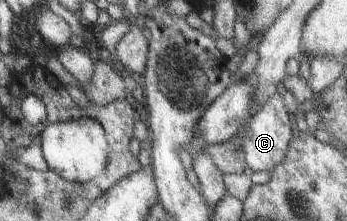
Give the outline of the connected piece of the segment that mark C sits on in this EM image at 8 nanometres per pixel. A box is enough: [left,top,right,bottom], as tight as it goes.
[241,93,291,171]

